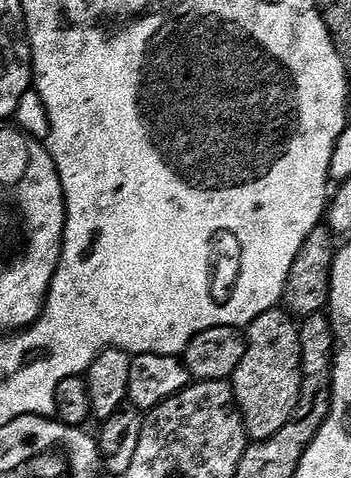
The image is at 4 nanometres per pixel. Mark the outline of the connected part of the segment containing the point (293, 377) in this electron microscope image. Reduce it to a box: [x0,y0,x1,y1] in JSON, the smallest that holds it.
[231,309,305,441]

